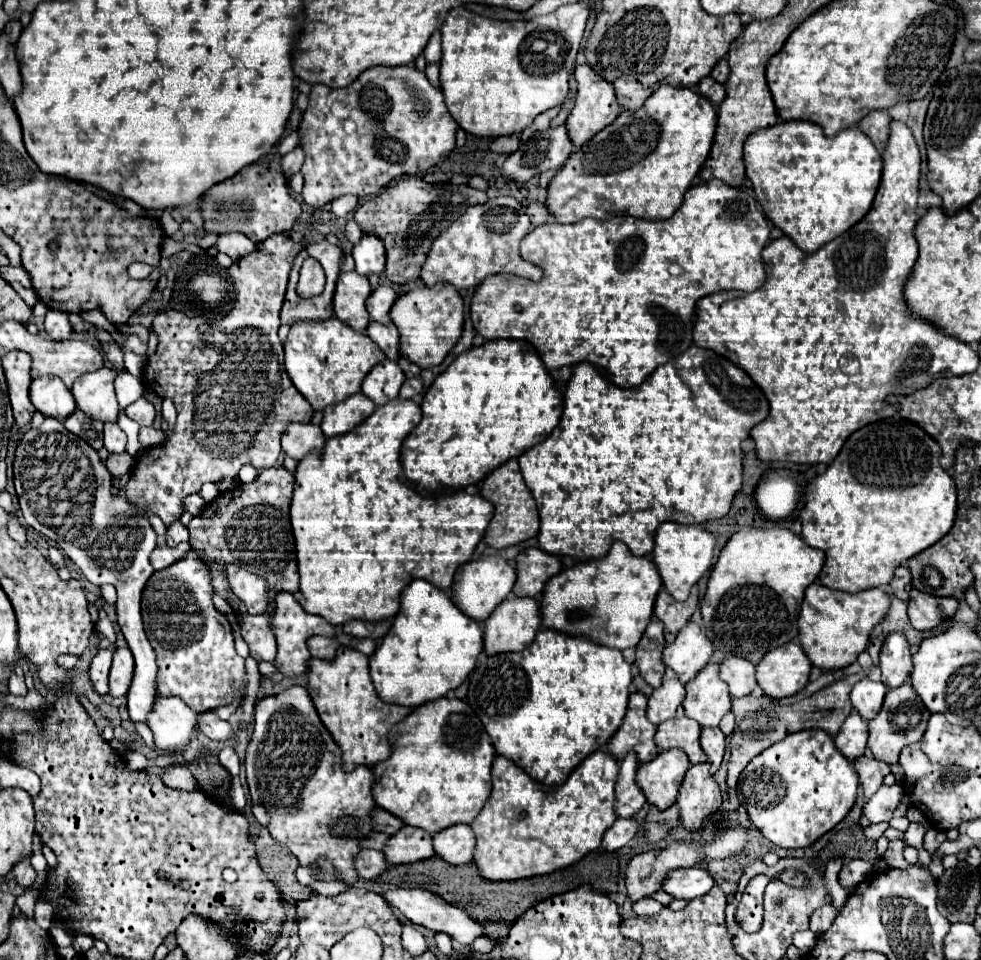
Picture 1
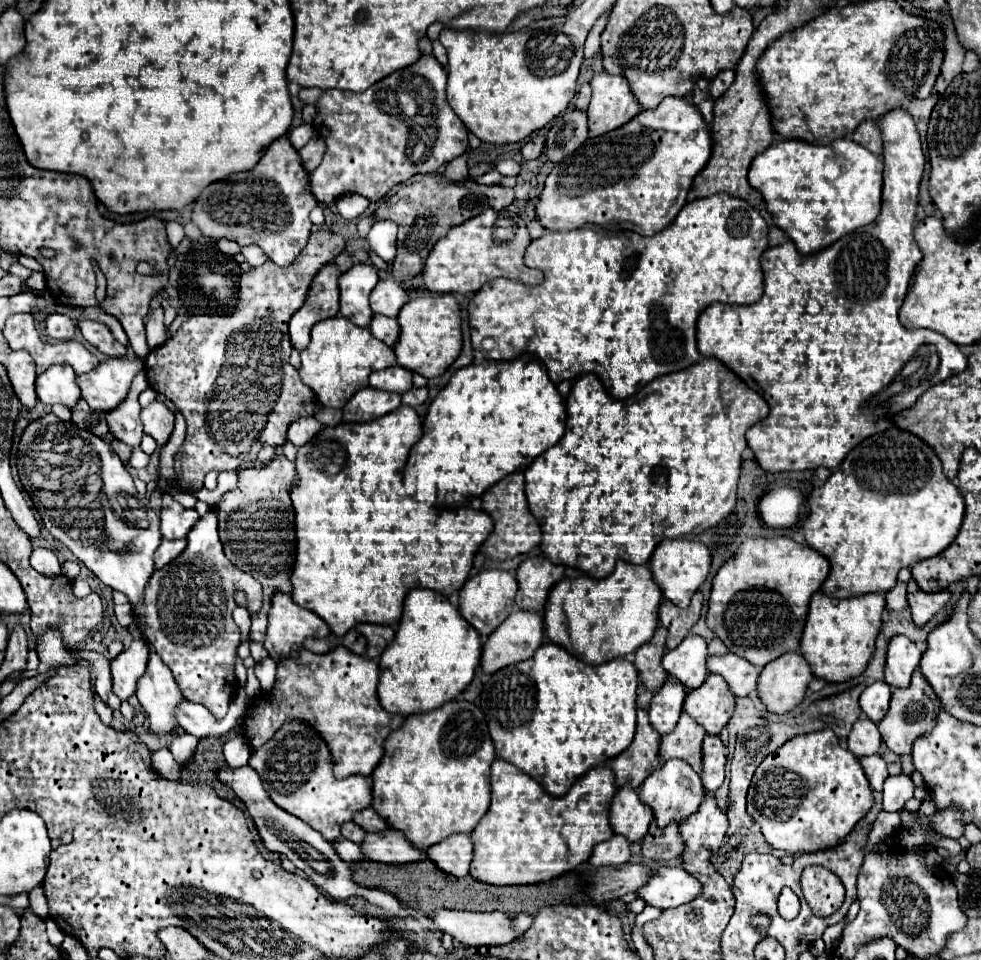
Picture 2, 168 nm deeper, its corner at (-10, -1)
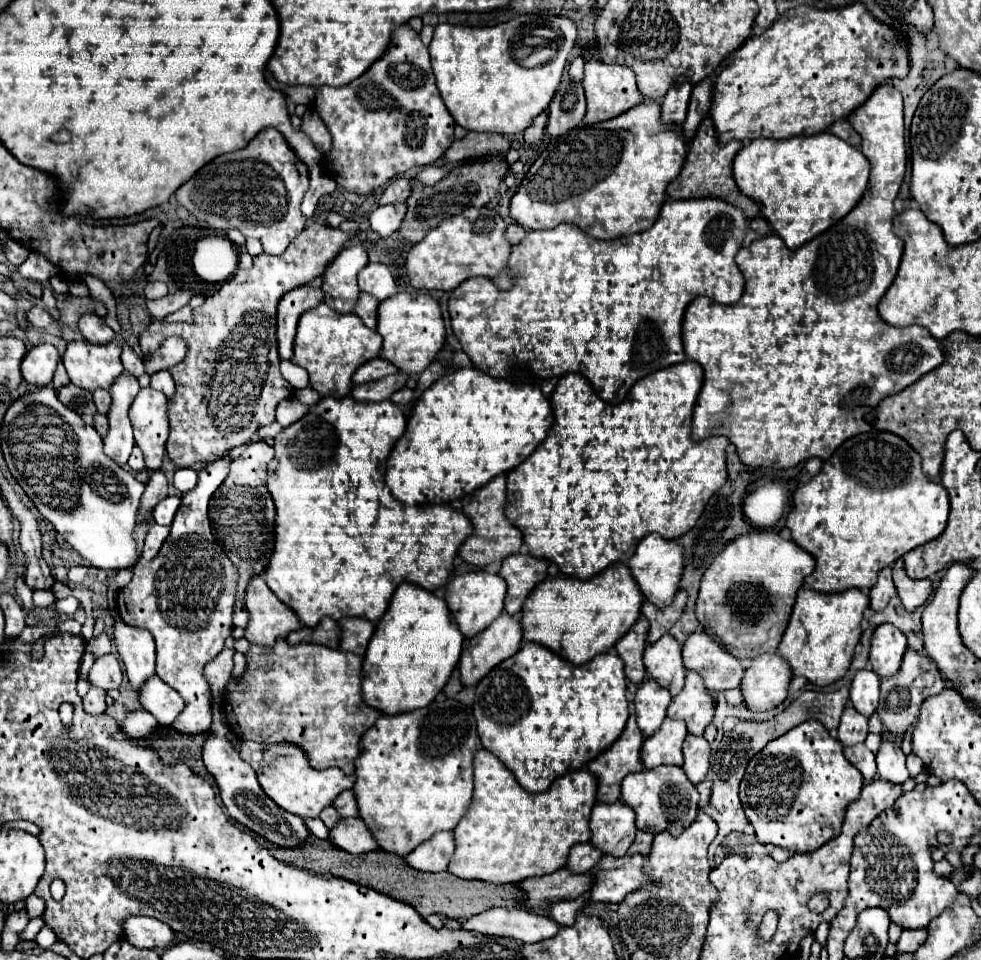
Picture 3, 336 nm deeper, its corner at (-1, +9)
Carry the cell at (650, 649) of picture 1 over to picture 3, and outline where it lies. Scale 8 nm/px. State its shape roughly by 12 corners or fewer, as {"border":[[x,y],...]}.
{"border":[[639,618],[615,644],[625,674],[641,684],[647,676],[643,650],[649,622]]}

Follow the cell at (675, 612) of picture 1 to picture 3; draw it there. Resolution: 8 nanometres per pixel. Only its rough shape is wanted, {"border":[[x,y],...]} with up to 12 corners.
{"border":[[679,590],[673,604],[657,608],[647,600],[641,614],[651,622],[647,640],[657,642],[681,618],[687,592]]}

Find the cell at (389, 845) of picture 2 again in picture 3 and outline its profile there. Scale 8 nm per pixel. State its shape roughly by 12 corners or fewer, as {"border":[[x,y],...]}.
{"border":[[343,818],[329,838],[349,854],[379,844],[361,818]]}

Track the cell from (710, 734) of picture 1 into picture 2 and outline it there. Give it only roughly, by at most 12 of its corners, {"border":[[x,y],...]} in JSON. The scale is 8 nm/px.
{"border":[[718,736],[702,744],[702,784],[714,794],[724,782],[726,748]]}

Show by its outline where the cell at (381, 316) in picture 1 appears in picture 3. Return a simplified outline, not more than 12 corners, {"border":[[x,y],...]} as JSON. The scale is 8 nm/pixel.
{"border":[[369,262],[359,272],[361,292],[379,302],[397,294],[389,268]]}

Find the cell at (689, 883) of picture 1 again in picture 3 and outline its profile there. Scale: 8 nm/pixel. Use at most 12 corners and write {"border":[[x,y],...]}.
{"border":[[603,856],[593,902],[621,902],[653,886],[647,856]]}

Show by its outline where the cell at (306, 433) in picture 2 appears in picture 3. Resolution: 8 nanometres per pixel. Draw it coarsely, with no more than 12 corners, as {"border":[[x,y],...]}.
{"border":[[297,398],[277,406],[277,422],[285,428],[307,414]]}

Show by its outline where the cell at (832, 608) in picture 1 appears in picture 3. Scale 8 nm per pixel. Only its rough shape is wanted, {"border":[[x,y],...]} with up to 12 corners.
{"border":[[801,588],[777,652],[795,676],[843,678],[869,596]]}

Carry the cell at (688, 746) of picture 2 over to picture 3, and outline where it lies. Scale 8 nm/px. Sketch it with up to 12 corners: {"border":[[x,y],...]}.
{"border":[[665,718],[645,738],[645,768],[683,766],[687,724]]}

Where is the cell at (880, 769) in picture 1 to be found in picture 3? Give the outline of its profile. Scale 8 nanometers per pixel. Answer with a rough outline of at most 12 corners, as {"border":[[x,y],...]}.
{"border":[[865,744],[843,750],[847,760],[871,782],[877,774],[875,754]]}

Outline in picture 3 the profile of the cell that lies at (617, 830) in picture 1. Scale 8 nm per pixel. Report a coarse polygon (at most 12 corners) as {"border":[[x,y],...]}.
{"border":[[591,842],[575,844],[567,868],[587,872],[603,852]]}

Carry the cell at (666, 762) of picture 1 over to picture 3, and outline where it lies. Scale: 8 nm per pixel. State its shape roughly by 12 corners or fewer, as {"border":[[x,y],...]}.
{"border":[[681,766],[627,774],[637,828],[681,834],[699,792]]}

